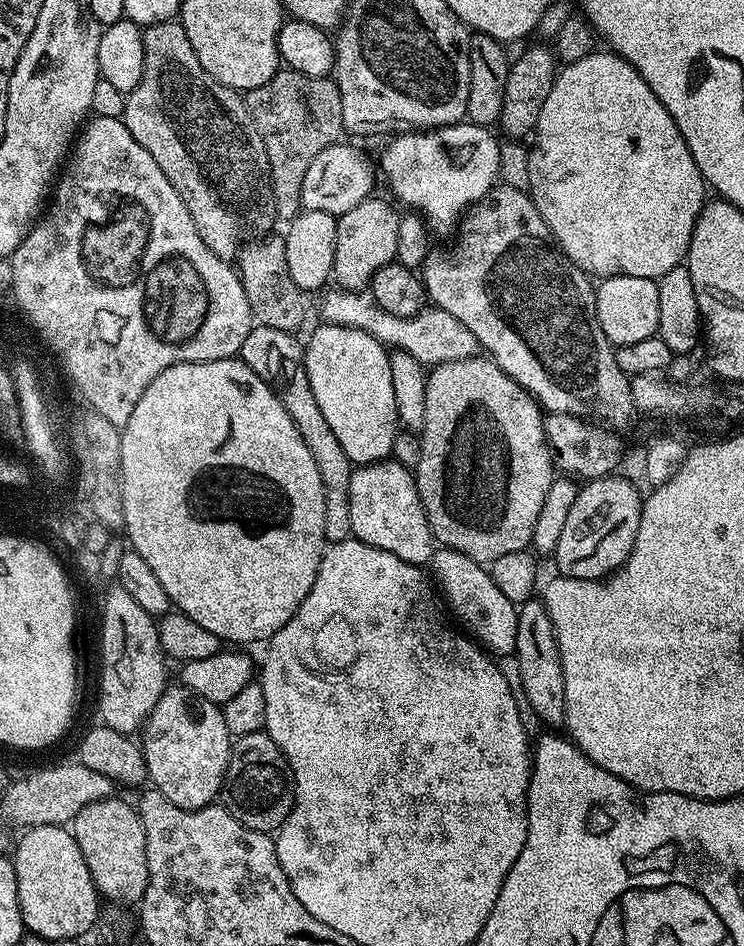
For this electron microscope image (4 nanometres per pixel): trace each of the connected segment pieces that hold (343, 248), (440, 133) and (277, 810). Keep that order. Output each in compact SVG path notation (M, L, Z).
M369 198L358 202L354 210L346 210L346 214L337 219L332 274L335 283L340 283L337 285L345 292L360 292L367 289L374 274L378 274L382 266L396 260L401 213L395 212L386 201L376 199Z
M461 122L447 124L445 128L431 130L413 130L402 132L391 137L392 140L380 152L378 172L388 183L388 188L405 204L405 209L415 210L423 217L433 233L448 232L459 225L463 215L487 196L491 188L495 188L499 177L499 148L501 141L491 136L488 128L477 124Z
M261 730L235 737L222 789L222 804L228 813L248 828L272 834L283 826L290 814L293 795L292 771L288 769L282 750L268 733Z

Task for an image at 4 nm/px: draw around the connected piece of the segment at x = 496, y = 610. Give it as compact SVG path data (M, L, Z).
M440 546L433 551L430 572L434 580L436 575L435 583L438 588L440 583L439 591L442 596L444 591L444 596L452 607L451 615L456 615L465 624L463 627L475 643L483 646L496 658L515 653L518 638L517 605L512 604L510 598L506 598L506 594L498 590L498 586L494 586L494 578L485 565L478 563L474 558L466 558L466 554L458 550Z

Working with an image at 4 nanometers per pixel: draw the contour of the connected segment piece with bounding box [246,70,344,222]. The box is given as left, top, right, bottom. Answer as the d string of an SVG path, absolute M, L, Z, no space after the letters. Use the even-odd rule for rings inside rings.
M281 70L266 86L247 93L246 103L266 146L272 175L272 205L281 221L291 222L302 211L302 178L306 178L310 162L314 162L322 150L337 143L344 132L342 96L335 79L328 76Z

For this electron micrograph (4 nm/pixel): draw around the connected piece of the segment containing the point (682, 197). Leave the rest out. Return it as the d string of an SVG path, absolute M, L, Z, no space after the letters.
M593 50L586 58L578 58L578 62L565 64L557 71L554 86L550 86L550 94L546 94L546 102L542 102L542 114L538 114L534 139L531 141L533 144L530 144L527 191L532 197L538 214L542 214L546 226L552 231L552 236L560 245L560 249L564 251L564 255L575 267L588 273L589 277L633 276L656 280L685 263L694 226L706 203L706 195L704 196L706 185L686 146L686 138L682 138L670 110L666 110L666 106L658 102L658 94L654 94L654 90L646 86L642 74L638 74L638 70L630 66L630 62L626 62L611 50L600 51Z

